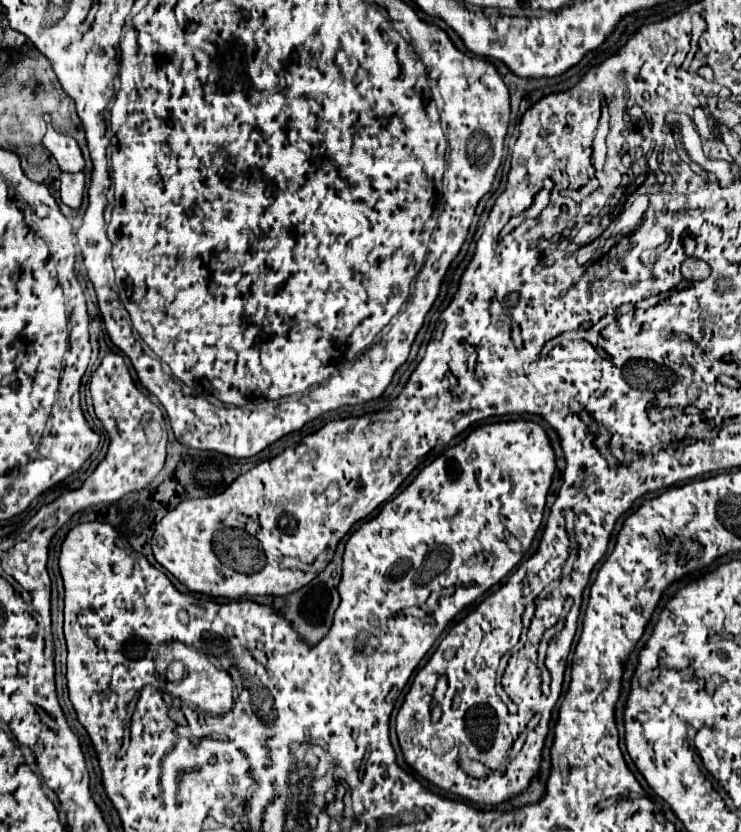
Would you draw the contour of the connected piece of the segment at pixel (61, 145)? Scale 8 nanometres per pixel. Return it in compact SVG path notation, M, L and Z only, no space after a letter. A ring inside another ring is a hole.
M52 128L46 132L42 144L52 152L62 172L80 172L86 166L86 160L82 156L82 150L78 142L72 136L64 136L54 132Z

